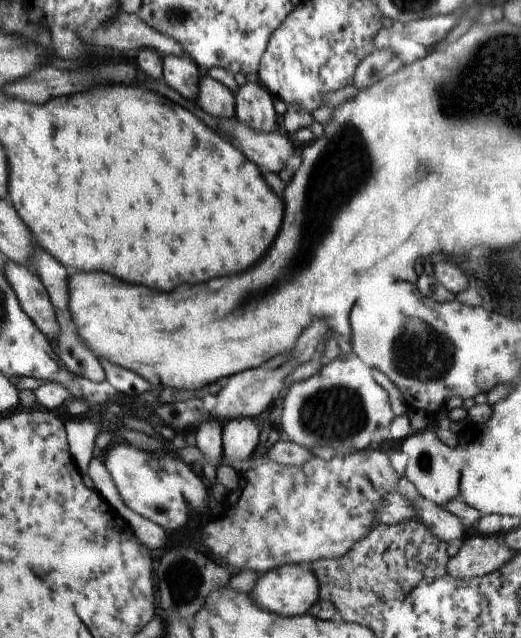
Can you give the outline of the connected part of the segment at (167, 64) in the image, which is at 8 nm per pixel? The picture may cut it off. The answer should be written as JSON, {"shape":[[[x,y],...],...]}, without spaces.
{"shape":[[[161,55],[164,80],[170,88],[174,88],[182,98],[196,100],[198,96],[198,70],[192,60],[186,56]]]}

